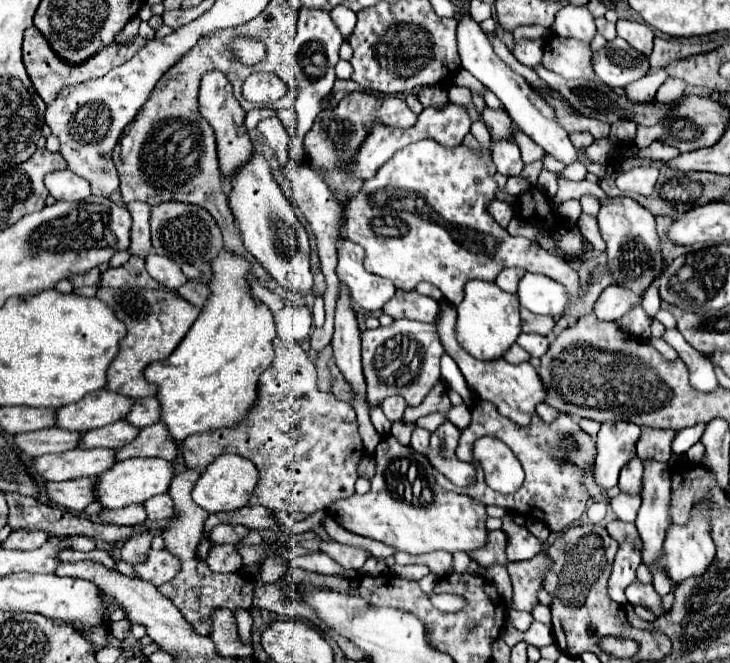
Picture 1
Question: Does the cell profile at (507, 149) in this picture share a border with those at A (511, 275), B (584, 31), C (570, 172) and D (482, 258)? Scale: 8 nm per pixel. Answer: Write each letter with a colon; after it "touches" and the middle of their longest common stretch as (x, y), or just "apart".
A: apart
B: apart
C: apart
D: touches (493, 164)

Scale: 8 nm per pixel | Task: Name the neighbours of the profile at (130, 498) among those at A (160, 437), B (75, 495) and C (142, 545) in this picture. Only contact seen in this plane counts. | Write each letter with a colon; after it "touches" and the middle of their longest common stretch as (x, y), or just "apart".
A: touches (147, 457)
B: touches (93, 488)
C: apart

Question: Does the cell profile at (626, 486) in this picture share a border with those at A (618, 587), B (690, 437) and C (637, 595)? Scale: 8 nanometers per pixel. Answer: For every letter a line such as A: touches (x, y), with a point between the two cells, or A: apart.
A: apart
B: apart
C: apart

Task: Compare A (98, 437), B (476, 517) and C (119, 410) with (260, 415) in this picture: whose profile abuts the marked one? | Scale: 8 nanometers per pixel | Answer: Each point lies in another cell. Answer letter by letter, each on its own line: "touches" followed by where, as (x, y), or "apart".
A: apart
B: touches (339, 500)
C: apart

